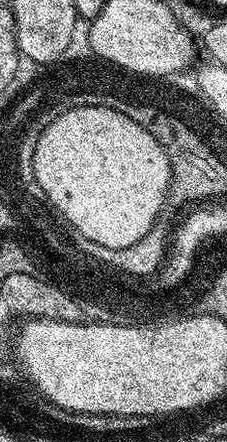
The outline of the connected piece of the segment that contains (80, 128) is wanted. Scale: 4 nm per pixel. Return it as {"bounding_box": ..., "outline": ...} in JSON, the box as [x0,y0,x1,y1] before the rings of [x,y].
{"bounding_box":[35,107,173,247],"outline":[[[101,107],[57,116],[42,134],[35,172],[38,172],[41,187],[50,192],[51,199],[58,203],[72,223],[79,225],[80,231],[107,246],[118,247],[138,239],[147,230],[160,199],[169,192],[173,159],[153,136],[137,125],[137,121],[130,120],[125,113]]]}

